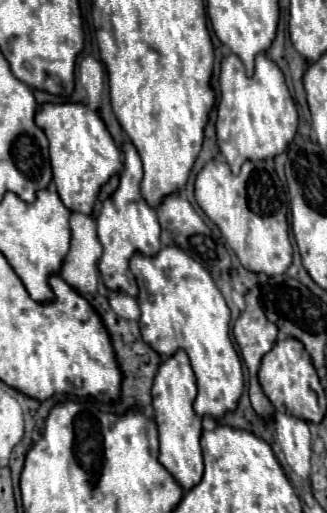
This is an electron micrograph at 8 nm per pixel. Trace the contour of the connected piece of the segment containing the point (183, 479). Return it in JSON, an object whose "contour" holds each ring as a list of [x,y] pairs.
{"contour":[[[176,351],[172,357],[168,357],[162,363],[158,375],[154,377],[152,407],[154,407],[154,421],[158,425],[158,435],[160,435],[160,463],[172,473],[172,477],[180,483],[184,491],[190,491],[194,485],[198,485],[204,475],[202,449],[200,449],[202,421],[192,409],[194,399],[196,399],[194,371],[190,367],[186,353]]]}

